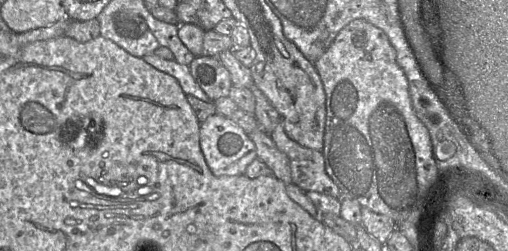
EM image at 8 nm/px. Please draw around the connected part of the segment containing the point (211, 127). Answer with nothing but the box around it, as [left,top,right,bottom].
[200,113,257,176]

